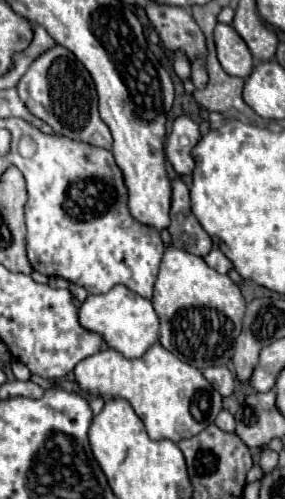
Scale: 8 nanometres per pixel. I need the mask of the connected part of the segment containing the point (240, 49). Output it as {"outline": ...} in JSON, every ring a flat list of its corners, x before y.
{"outline":[[217,23,215,27,215,45,217,45,217,57,221,67,235,75,235,77,247,77,253,69,253,55,247,47,247,43,241,39,241,35,233,29,233,25]]}

